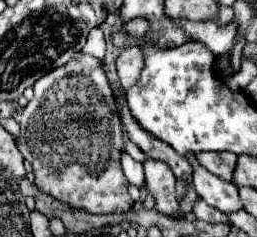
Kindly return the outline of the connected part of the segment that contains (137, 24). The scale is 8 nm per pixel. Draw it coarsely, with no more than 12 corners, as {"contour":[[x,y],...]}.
{"contour":[[131,19],[125,23],[129,35],[149,35],[149,23],[143,19]]}

